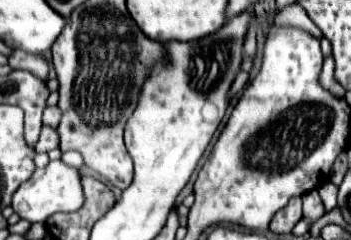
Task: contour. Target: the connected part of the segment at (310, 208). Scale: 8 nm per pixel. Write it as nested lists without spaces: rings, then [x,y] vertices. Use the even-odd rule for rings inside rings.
[[[311,190],[311,192],[303,194],[303,216],[311,218],[315,222],[323,214],[325,214],[325,210],[323,210],[323,202],[321,202],[317,190]]]

